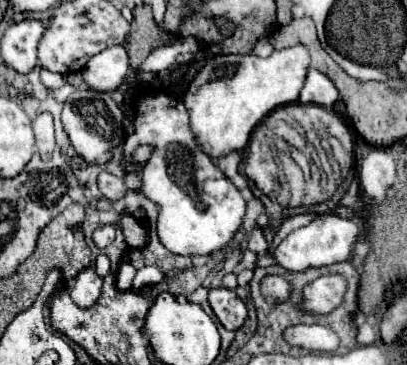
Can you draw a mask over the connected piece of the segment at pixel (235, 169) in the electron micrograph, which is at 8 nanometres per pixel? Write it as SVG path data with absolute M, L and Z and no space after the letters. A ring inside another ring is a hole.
M231 151L225 157L217 159L217 167L235 183L235 187L243 189L243 187L247 187L247 179L241 175L239 165L241 165L241 153L239 151Z

